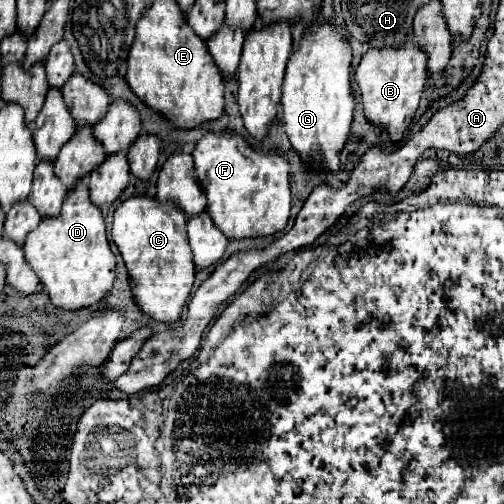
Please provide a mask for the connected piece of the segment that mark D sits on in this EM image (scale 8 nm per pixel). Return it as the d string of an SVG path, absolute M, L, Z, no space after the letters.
M79 180L63 200L63 210L55 220L41 220L35 232L27 234L25 256L37 272L51 302L61 310L79 310L99 302L115 280L115 254L105 236L105 216L91 204L85 180Z

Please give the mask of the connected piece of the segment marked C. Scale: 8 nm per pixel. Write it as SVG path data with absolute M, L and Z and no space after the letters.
M147 192L133 194L115 208L111 238L129 270L133 298L141 310L157 322L177 322L195 280L183 212L175 204L159 204L157 196L149 196Z

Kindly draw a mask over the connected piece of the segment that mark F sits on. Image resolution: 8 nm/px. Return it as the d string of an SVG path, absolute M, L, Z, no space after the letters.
M233 128L207 132L193 152L197 178L207 194L207 212L229 238L267 236L283 230L291 210L289 160L281 150L255 150Z

